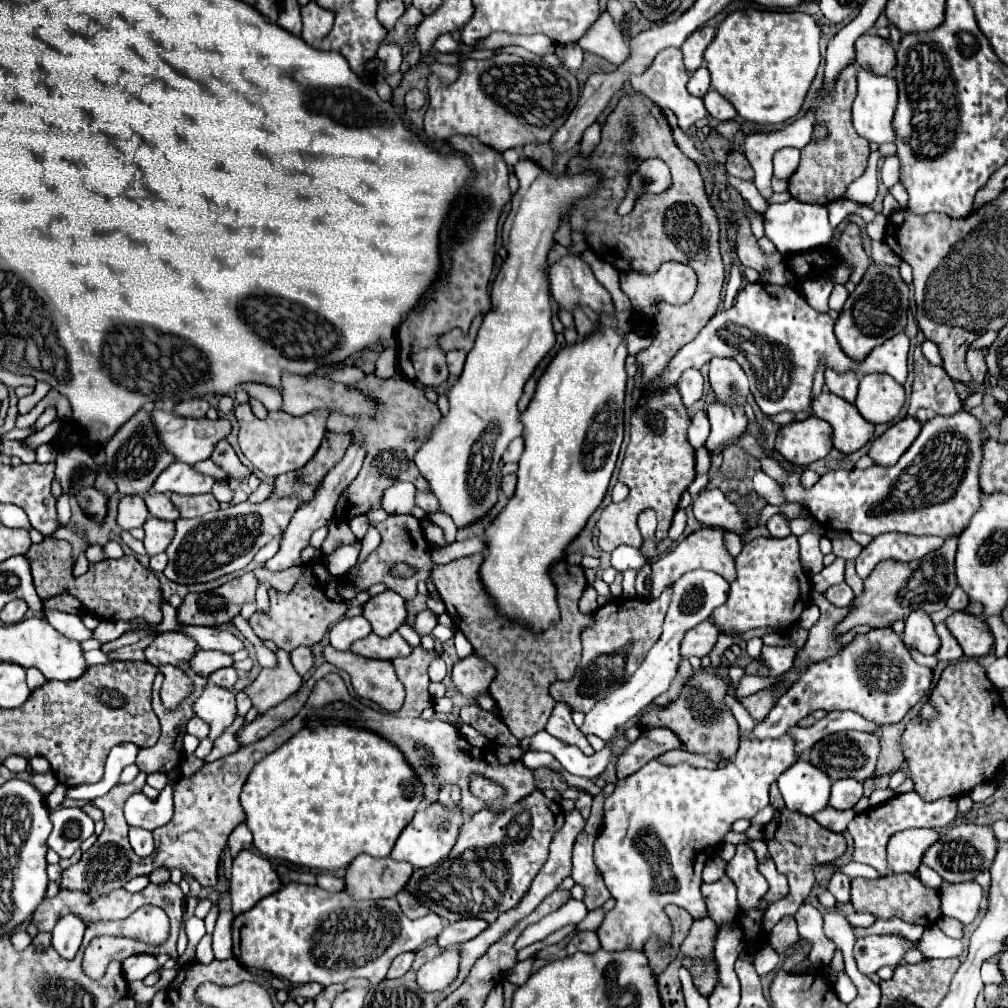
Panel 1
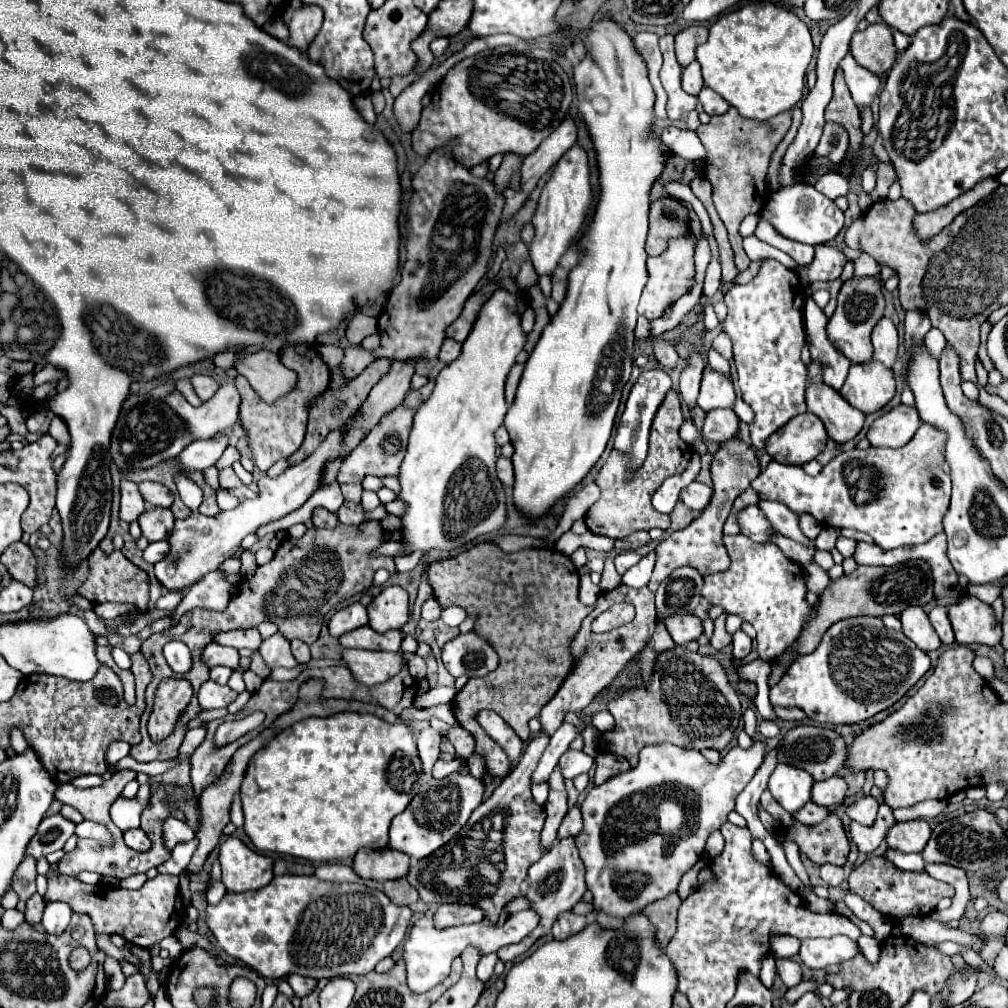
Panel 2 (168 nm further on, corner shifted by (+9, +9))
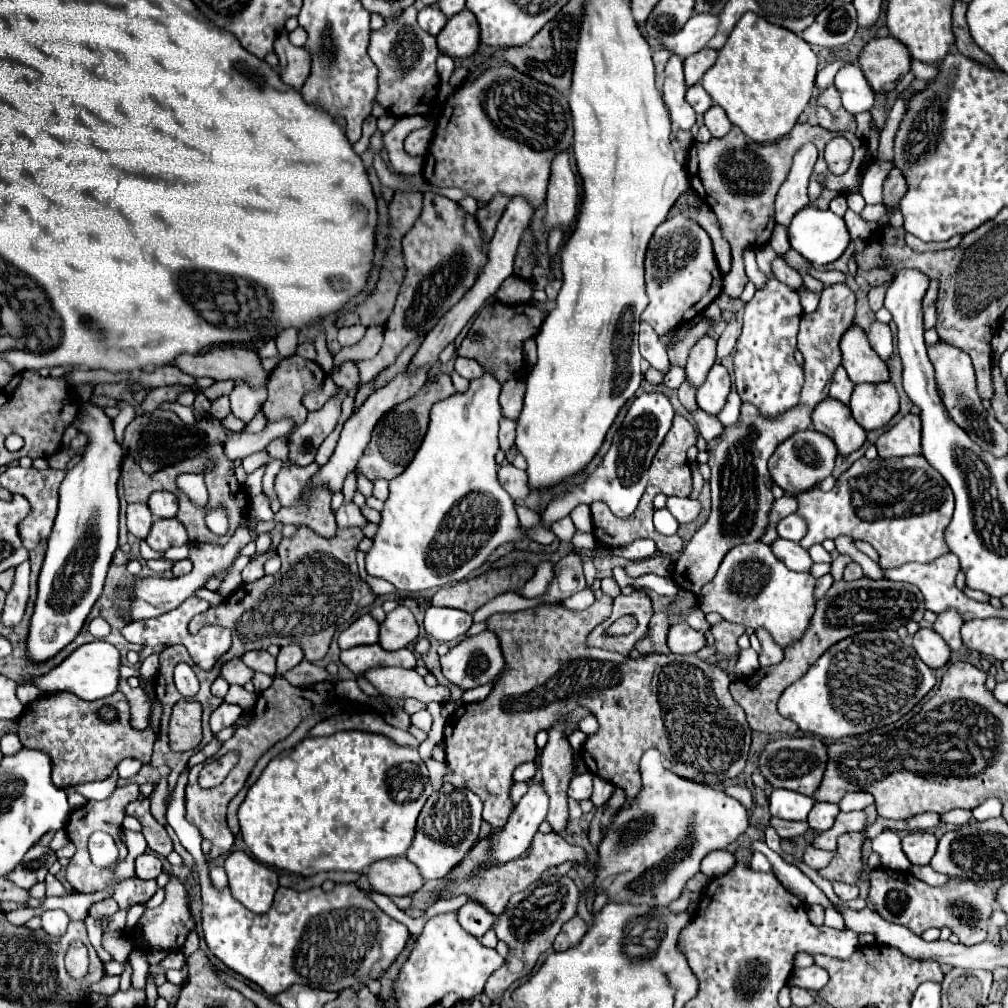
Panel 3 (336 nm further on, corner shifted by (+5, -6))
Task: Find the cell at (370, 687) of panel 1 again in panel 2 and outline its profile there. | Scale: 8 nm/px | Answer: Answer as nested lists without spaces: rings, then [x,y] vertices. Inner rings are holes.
[[[344,649],[344,661],[354,673],[354,679],[368,687],[386,683],[388,679],[398,675],[406,663],[402,653],[358,651],[358,649]]]

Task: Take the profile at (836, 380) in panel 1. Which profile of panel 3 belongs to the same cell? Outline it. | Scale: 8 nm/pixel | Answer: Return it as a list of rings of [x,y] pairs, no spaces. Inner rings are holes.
[[[838,366],[836,374],[834,374],[834,382],[830,386],[830,396],[844,402],[844,404],[848,404],[852,390],[854,390],[854,382],[848,378],[846,370],[842,366]]]

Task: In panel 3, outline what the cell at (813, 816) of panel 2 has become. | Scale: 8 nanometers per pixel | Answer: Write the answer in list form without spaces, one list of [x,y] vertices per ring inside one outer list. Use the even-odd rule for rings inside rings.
[[[772,818],[770,824],[776,828],[776,832],[780,834],[780,838],[796,838],[796,836],[804,836],[804,834],[810,832],[810,826],[806,822],[794,824],[794,822],[786,822],[786,820]]]

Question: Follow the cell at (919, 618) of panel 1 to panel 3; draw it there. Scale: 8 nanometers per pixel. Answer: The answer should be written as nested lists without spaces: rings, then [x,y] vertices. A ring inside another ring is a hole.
[[[920,628],[914,634],[914,650],[932,670],[942,668],[950,658],[950,648],[932,628]]]

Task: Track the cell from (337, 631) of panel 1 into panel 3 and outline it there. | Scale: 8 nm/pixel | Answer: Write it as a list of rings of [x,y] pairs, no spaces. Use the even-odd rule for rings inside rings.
[[[370,614],[360,616],[350,628],[346,628],[338,636],[340,650],[362,646],[362,644],[374,644],[374,642],[378,642],[378,622]]]

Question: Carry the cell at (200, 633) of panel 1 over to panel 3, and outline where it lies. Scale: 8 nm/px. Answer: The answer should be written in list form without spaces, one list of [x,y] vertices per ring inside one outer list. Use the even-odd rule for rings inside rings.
[[[254,650],[254,652],[246,652],[242,656],[242,662],[246,666],[250,666],[256,672],[264,672],[268,676],[276,674],[276,660],[274,656],[268,654],[268,650]]]

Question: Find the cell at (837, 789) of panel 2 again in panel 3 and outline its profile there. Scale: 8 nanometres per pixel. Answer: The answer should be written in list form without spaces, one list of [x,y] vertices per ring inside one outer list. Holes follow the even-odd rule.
[[[814,802],[814,808],[810,810],[810,816],[808,816],[808,824],[810,824],[810,828],[824,832],[824,830],[832,828],[832,824],[834,824],[838,812],[840,812],[838,804]]]

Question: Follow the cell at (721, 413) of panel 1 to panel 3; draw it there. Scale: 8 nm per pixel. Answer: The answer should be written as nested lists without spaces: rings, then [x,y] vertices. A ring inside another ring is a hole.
[[[714,364],[714,368],[710,370],[706,382],[702,384],[702,388],[696,392],[696,400],[700,410],[704,410],[710,416],[716,416],[730,394],[730,376],[728,370],[722,364]]]

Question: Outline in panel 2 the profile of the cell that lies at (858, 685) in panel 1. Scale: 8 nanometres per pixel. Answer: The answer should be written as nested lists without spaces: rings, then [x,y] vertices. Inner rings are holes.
[[[842,619],[824,633],[814,653],[792,663],[770,689],[770,701],[780,707],[798,707],[816,723],[860,723],[900,701],[928,669],[930,657],[902,631],[886,629],[882,619]]]

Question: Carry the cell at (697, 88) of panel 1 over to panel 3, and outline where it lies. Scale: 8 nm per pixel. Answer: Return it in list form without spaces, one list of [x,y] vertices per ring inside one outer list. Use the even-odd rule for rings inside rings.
[[[700,82],[688,88],[688,92],[686,92],[686,100],[688,100],[690,106],[696,110],[696,114],[704,114],[704,112],[712,106],[712,98],[706,94],[706,90],[702,88]]]

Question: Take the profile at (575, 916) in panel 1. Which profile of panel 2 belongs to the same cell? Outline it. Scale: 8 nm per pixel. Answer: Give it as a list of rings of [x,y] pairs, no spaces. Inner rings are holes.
[[[430,907],[424,917],[420,917],[418,921],[414,921],[414,925],[410,927],[410,933],[404,941],[404,951],[402,957],[406,961],[406,971],[408,971],[408,985],[414,985],[414,989],[432,989],[434,985],[442,983],[448,977],[450,971],[450,963],[462,955],[462,951],[472,945],[478,949],[478,953],[488,955],[488,953],[496,953],[500,947],[504,945],[512,945],[522,941],[528,933],[532,933],[538,925],[538,913],[534,913],[532,909],[514,913],[506,919],[504,925],[494,927],[494,925],[484,925],[484,923],[476,923],[476,925],[454,925],[454,927],[444,927],[438,929],[432,923],[436,907]]]

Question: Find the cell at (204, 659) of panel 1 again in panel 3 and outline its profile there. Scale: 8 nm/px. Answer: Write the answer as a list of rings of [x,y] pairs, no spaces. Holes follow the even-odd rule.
[[[240,658],[228,660],[220,666],[220,678],[224,678],[228,684],[240,684],[244,686],[246,682],[250,682],[254,676],[254,670],[248,668]]]

